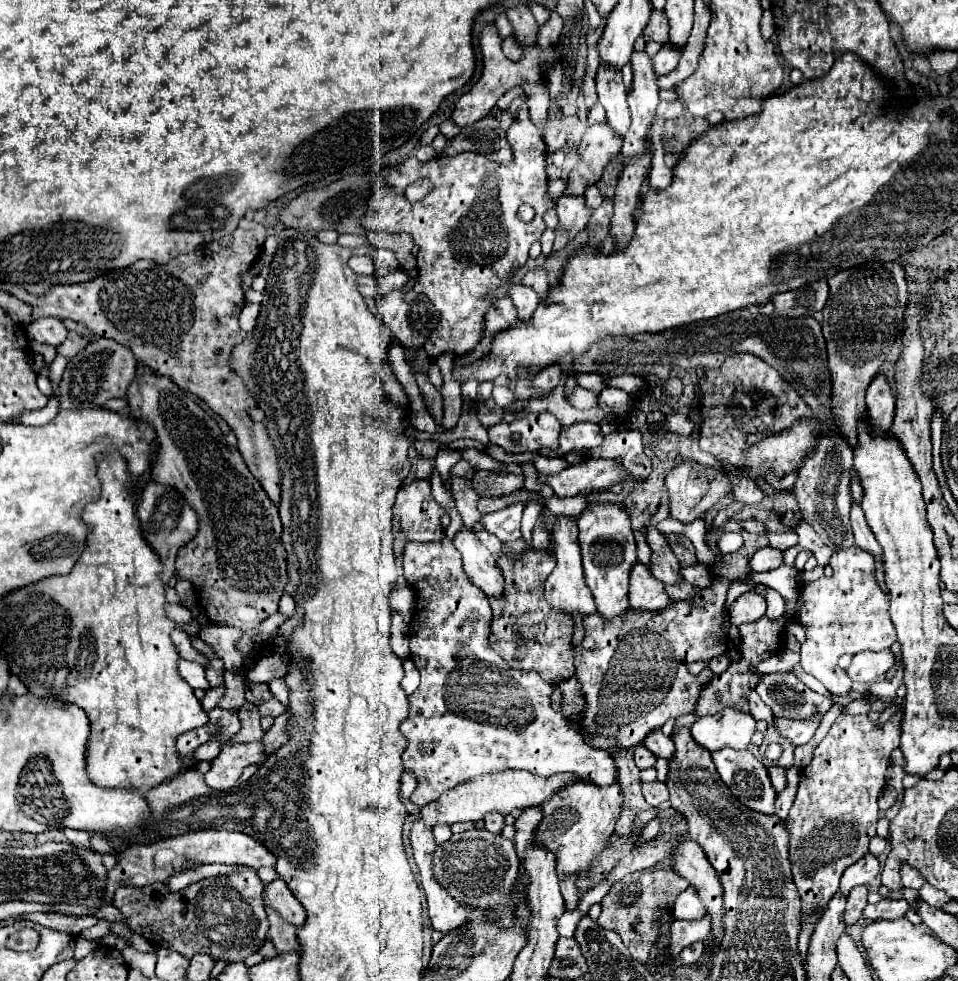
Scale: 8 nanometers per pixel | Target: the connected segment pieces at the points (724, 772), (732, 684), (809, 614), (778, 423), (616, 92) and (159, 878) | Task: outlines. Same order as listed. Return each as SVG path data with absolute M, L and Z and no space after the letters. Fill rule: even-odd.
M720 748L712 752L712 760L724 784L744 806L774 814L776 792L770 784L766 766L756 756L748 750Z
M742 658L732 662L724 674L714 676L712 682L704 688L704 692L698 698L696 716L716 714L726 706L736 706L738 710L748 712L746 694L754 690L756 682L760 680L758 674L752 674L748 670L750 664L752 662L748 658Z
M856 546L834 552L830 566L834 570L830 578L822 576L814 582L804 582L798 586L792 616L804 626L806 632L806 640L800 650L800 664L804 672L818 678L832 694L846 696L852 682L846 672L838 668L840 656L890 648L896 642L896 630L888 614L890 600L876 582L876 564L868 552Z
M752 354L730 356L722 364L720 372L706 370L706 378L698 382L698 390L702 396L700 448L718 460L726 460L742 468L746 464L744 450L748 450L750 444L778 434L802 418L812 418L810 408L794 388L790 388L776 370Z
M600 66L596 74L596 90L600 104L606 108L606 122L610 124L610 128L614 128L618 136L624 138L624 132L628 132L630 124L630 112L622 72Z
M196 830L184 836L154 842L150 846L136 844L134 848L124 850L116 868L108 872L106 902L112 902L112 896L120 886L146 886L152 882L164 882L166 878L188 870L188 864L200 866L200 864L216 864L216 862L262 868L262 866L276 866L276 856L272 856L272 852L268 852L260 842L252 840L248 834L230 832L230 830Z

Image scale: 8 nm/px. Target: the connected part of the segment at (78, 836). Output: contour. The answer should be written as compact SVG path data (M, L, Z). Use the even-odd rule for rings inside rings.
M66 828L64 834L66 834L66 838L68 838L72 844L78 844L78 846L86 846L86 848L90 848L90 834L88 834L88 832L76 832L76 830Z

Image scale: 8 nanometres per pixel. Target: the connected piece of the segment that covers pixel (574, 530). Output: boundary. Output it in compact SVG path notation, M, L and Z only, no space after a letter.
M558 516L558 520L552 526L552 538L554 538L554 556L556 556L556 568L544 582L544 596L546 600L568 614L580 612L596 612L596 604L592 600L592 592L584 580L584 570L582 570L582 556L580 556L580 546L578 546L578 526L574 518L568 516Z

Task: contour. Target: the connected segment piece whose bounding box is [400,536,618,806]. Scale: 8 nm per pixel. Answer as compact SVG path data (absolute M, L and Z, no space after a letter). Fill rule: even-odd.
M444 536L444 540L438 540L436 544L428 542L428 544L422 544L422 542L406 542L404 550L402 550L402 562L404 562L404 578L406 582L414 588L414 594L416 594L416 608L414 608L414 616L408 624L408 636L410 636L410 656L412 656L412 662L416 664L418 672L420 672L420 686L418 690L408 696L408 704L410 704L410 714L408 718L400 724L400 732L408 738L408 748L406 752L402 754L402 760L404 760L404 766L408 770L412 770L418 778L418 788L414 790L414 794L410 796L410 800L416 804L416 806L426 806L430 804L432 800L438 800L444 792L456 788L458 784L464 784L476 776L482 776L482 774L494 774L494 772L504 772L504 770L526 770L526 772L532 772L536 776L552 776L552 774L560 774L560 772L570 772L574 776L578 776L580 780L584 782L594 782L596 786L608 786L616 780L616 774L618 774L618 768L616 768L616 762L612 758L612 754L608 750L600 750L600 748L592 748L588 744L584 744L584 738L572 730L566 722L566 718L560 714L560 712L552 712L552 706L550 706L550 694L552 694L552 686L546 684L536 672L522 672L522 670L512 670L508 668L508 664L490 648L488 644L488 636L490 636L490 622L492 622L492 610L488 606L488 600L484 596L484 592L480 592L480 588L476 588L476 584L472 584L472 580L468 580L468 576L464 576L464 570L462 570L462 556L460 552L456 552L452 540L448 536Z

